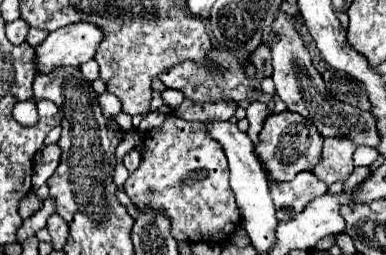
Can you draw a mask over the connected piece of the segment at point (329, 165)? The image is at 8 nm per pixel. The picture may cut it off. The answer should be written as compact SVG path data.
M325 139L321 161L315 165L313 175L327 185L345 181L353 171L353 153L357 145L349 139Z

